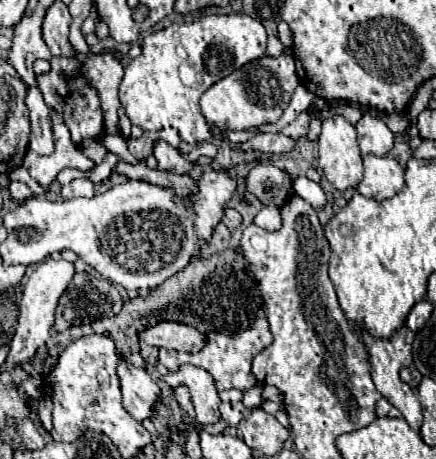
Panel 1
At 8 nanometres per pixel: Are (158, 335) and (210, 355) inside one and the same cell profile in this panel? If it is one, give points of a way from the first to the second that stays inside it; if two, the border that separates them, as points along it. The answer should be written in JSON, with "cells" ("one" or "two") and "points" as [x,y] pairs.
{"cells":"two","points":[[159,349],[166,348],[176,350],[177,352],[196,354],[205,347],[207,343],[206,335]]}

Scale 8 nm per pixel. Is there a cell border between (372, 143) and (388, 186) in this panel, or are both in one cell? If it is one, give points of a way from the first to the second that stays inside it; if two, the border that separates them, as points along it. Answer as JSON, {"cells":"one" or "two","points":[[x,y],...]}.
{"cells":"two","points":[[362,157],[365,157],[369,154],[374,154],[375,156],[386,156],[388,154],[391,154]]}

